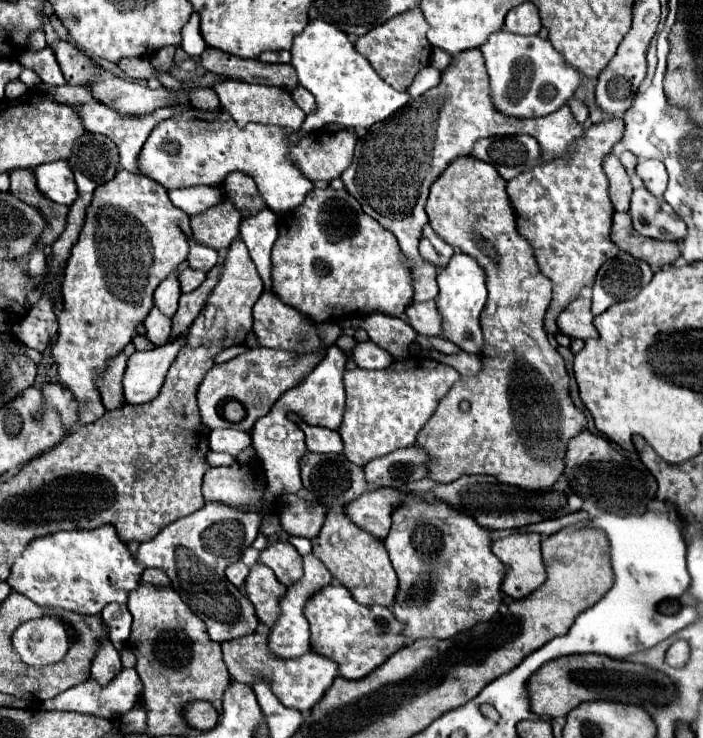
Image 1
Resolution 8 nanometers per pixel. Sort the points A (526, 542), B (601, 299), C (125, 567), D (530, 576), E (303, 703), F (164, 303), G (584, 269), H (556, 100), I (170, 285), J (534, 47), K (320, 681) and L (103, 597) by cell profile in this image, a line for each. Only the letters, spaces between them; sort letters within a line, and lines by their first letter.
A D
B
C L
E K
F I
G
H J

